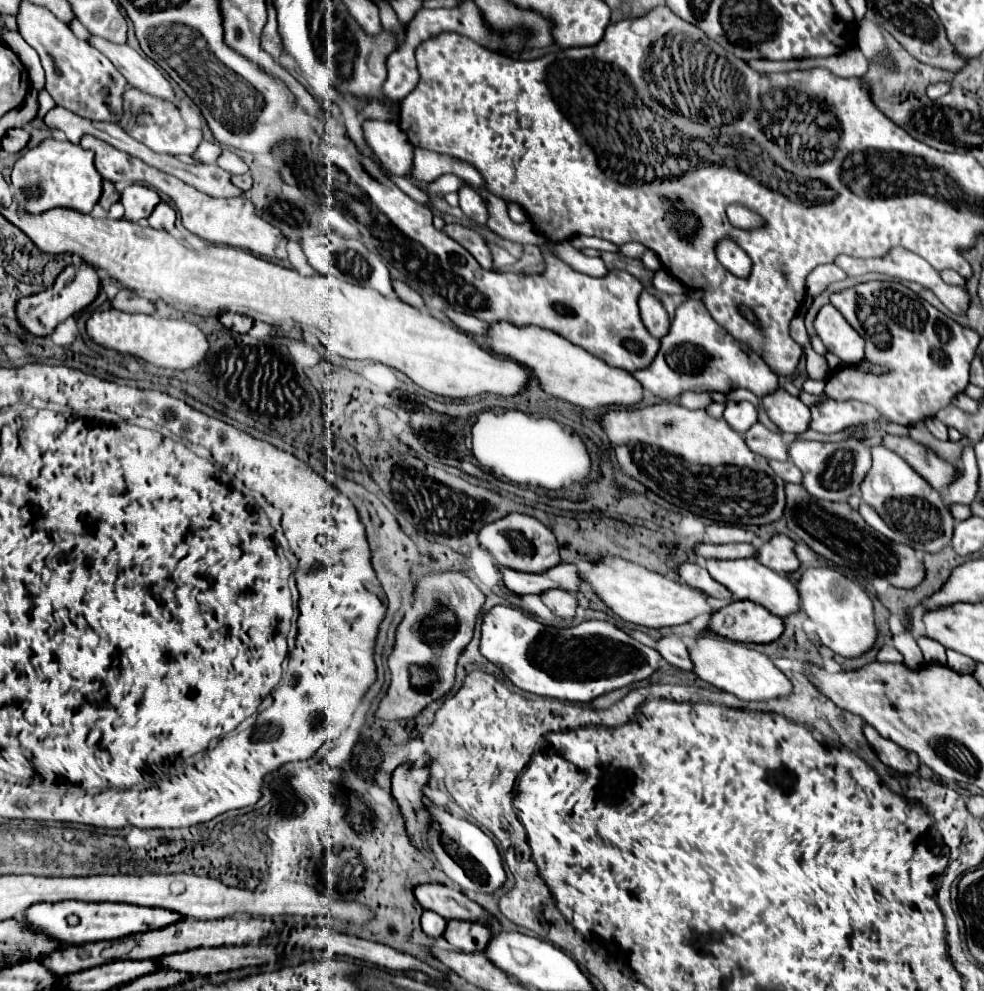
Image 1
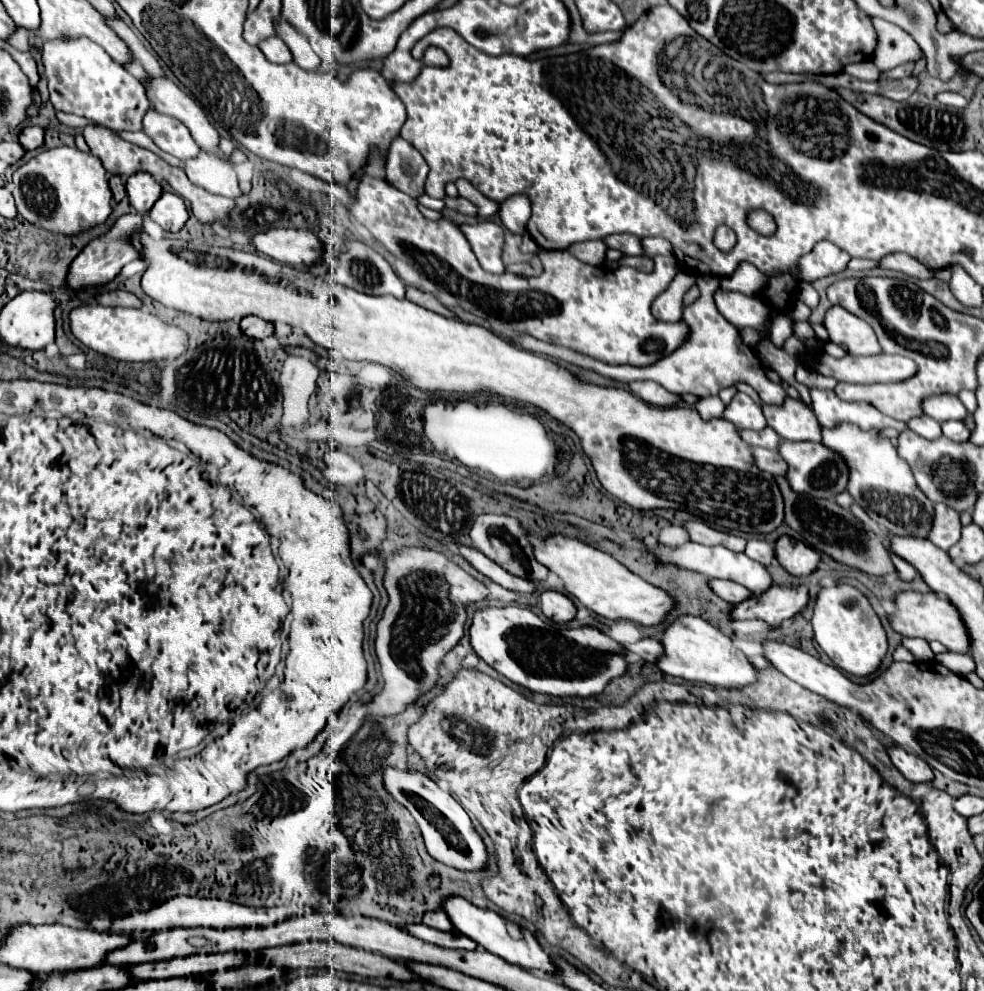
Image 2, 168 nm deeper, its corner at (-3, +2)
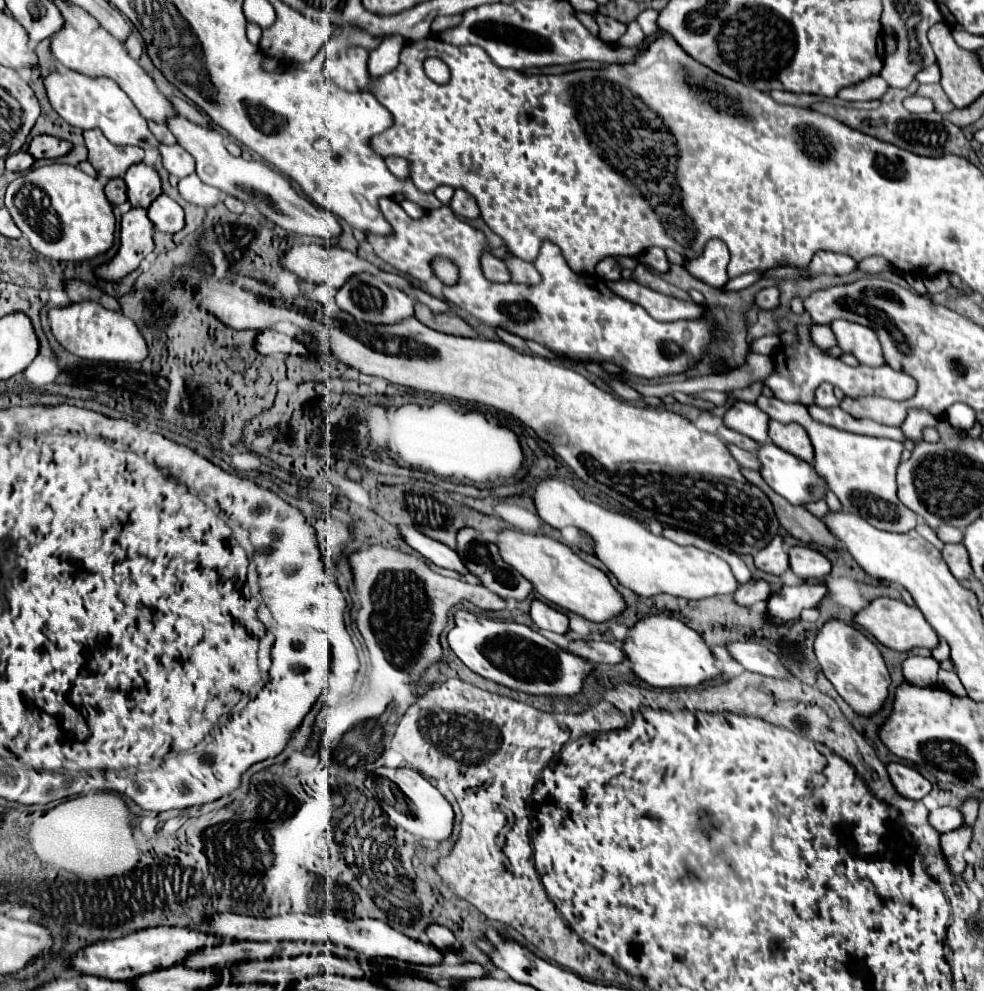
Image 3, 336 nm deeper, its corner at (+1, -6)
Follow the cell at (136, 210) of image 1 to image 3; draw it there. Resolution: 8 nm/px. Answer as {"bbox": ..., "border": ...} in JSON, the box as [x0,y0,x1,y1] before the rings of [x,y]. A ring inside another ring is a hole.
{"bbox":[124,163,162,209],"border":[[[144,163],[132,165],[126,171],[124,181],[126,181],[126,187],[128,187],[126,195],[128,195],[128,201],[130,201],[132,207],[148,209],[150,203],[162,193],[158,173]]]}

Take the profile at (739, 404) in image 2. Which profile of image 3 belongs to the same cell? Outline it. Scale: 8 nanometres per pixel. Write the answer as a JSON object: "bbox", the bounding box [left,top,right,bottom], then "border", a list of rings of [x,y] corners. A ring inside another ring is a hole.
{"bbox":[724,401,768,443],"border":[[[736,401],[726,413],[724,413],[724,425],[732,431],[738,431],[758,443],[768,441],[768,421],[766,413],[758,409],[754,403]]]}

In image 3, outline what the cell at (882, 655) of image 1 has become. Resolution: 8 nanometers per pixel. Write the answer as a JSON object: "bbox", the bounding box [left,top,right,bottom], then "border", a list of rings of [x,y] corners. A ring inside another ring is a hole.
{"bbox":[902,657,938,687],"border":[[[908,657],[902,663],[904,679],[912,685],[930,687],[938,683],[938,661],[932,657]]]}

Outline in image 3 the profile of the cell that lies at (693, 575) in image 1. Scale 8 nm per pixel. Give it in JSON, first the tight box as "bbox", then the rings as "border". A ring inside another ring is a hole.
{"bbox":[734,581,770,607],"border":[[[748,581],[746,585],[740,585],[740,589],[734,593],[734,601],[742,607],[750,607],[758,601],[766,601],[770,597],[770,585],[766,581]]]}

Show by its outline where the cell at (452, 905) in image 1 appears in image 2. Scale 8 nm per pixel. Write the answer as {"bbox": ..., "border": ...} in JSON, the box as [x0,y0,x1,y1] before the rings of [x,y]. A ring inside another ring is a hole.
{"bbox":[444,897,556,975],"border":[[[448,897],[444,901],[444,911],[450,917],[450,921],[454,923],[456,931],[460,931],[462,935],[474,939],[480,947],[484,947],[486,951],[502,957],[504,961],[508,961],[512,965],[518,965],[518,967],[522,967],[526,971],[534,971],[536,969],[536,971],[542,971],[546,975],[554,975],[556,973],[552,957],[540,947],[536,937],[528,929],[522,929],[518,923],[508,921],[508,919],[504,919],[502,915],[498,915],[494,911],[478,909],[476,905],[472,905],[470,901],[466,901],[462,897]]]}

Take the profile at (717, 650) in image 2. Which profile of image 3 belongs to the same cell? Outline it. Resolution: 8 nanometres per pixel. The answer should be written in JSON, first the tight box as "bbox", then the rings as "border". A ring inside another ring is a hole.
{"bbox":[622,615,722,687],"border":[[[652,615],[638,621],[628,631],[622,649],[632,663],[634,673],[652,687],[698,687],[722,675],[722,671],[716,667],[716,657],[706,645],[704,637],[680,619],[668,615]]]}

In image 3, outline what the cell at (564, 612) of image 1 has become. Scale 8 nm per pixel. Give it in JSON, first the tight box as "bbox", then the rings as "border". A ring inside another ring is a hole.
{"bbox":[530,601,568,633],"border":[[[532,601],[530,615],[532,615],[532,621],[538,629],[546,629],[546,631],[554,631],[554,633],[568,631],[568,617],[542,601]]]}

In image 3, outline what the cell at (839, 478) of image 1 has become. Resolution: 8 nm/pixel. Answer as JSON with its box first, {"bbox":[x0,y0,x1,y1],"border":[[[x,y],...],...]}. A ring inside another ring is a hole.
{"bbox":[756,443,828,505],"border":[[[764,443],[758,449],[756,455],[758,455],[760,463],[762,463],[762,471],[760,473],[762,473],[764,481],[778,495],[782,495],[788,503],[792,503],[792,505],[808,505],[808,503],[816,503],[816,501],[820,501],[820,499],[826,497],[826,491],[828,491],[826,481],[820,479],[818,471],[810,463],[806,463],[806,461],[802,461],[802,459],[786,453],[786,451],[782,451],[774,443]]]}

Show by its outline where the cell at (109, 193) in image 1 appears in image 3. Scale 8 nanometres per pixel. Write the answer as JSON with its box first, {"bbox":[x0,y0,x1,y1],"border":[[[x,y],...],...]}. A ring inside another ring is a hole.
{"bbox":[104,179,126,205],"border":[[[110,179],[104,187],[106,191],[106,197],[112,205],[120,205],[126,201],[126,183],[124,179]]]}

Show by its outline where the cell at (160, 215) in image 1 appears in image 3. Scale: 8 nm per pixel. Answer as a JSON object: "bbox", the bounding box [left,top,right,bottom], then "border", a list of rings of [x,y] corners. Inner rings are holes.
{"bbox":[148,193,184,235],"border":[[[164,193],[158,199],[154,199],[154,203],[148,207],[148,219],[154,223],[158,231],[170,233],[170,235],[182,231],[184,227],[182,207]]]}

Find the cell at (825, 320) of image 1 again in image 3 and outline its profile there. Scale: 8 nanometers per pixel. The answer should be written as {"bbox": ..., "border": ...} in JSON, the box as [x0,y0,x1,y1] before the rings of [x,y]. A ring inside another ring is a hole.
{"bbox":[830,319,884,367],"border":[[[838,319],[830,325],[830,329],[838,341],[838,347],[844,353],[852,353],[862,365],[870,365],[870,367],[884,365],[880,341],[870,327]]]}

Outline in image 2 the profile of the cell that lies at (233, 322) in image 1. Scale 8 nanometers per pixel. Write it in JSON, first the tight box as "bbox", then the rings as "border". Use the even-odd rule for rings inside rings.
{"bbox":[240,317,274,339],"border":[[[246,317],[246,319],[242,319],[240,327],[252,339],[264,339],[264,337],[274,335],[274,325],[268,323],[268,321],[262,321],[258,317]]]}

